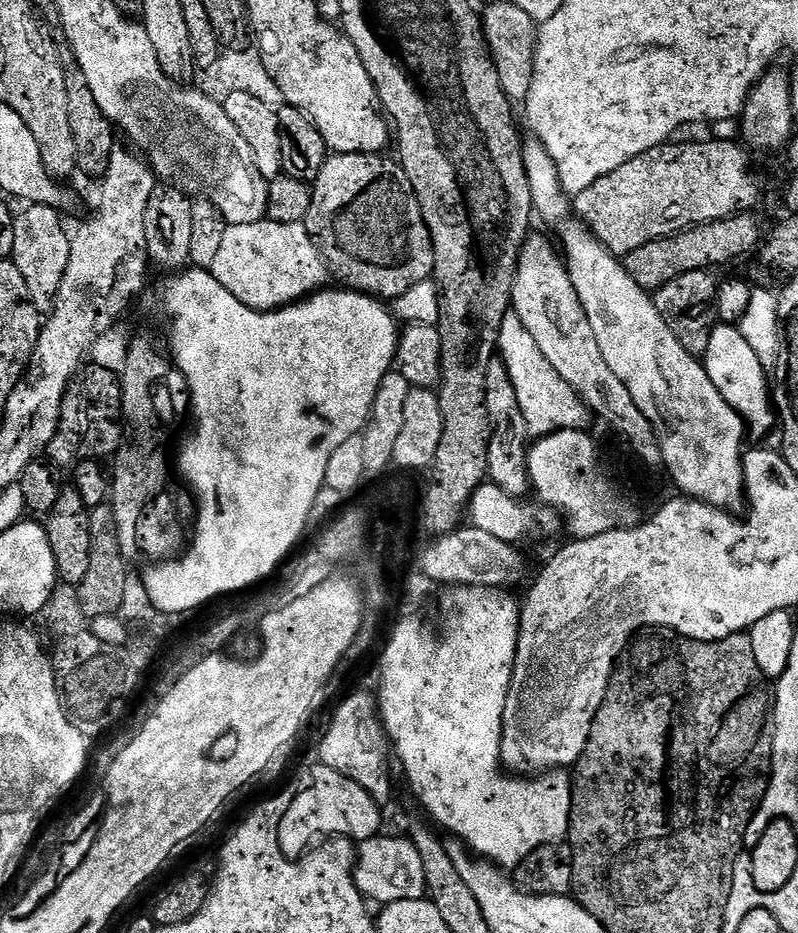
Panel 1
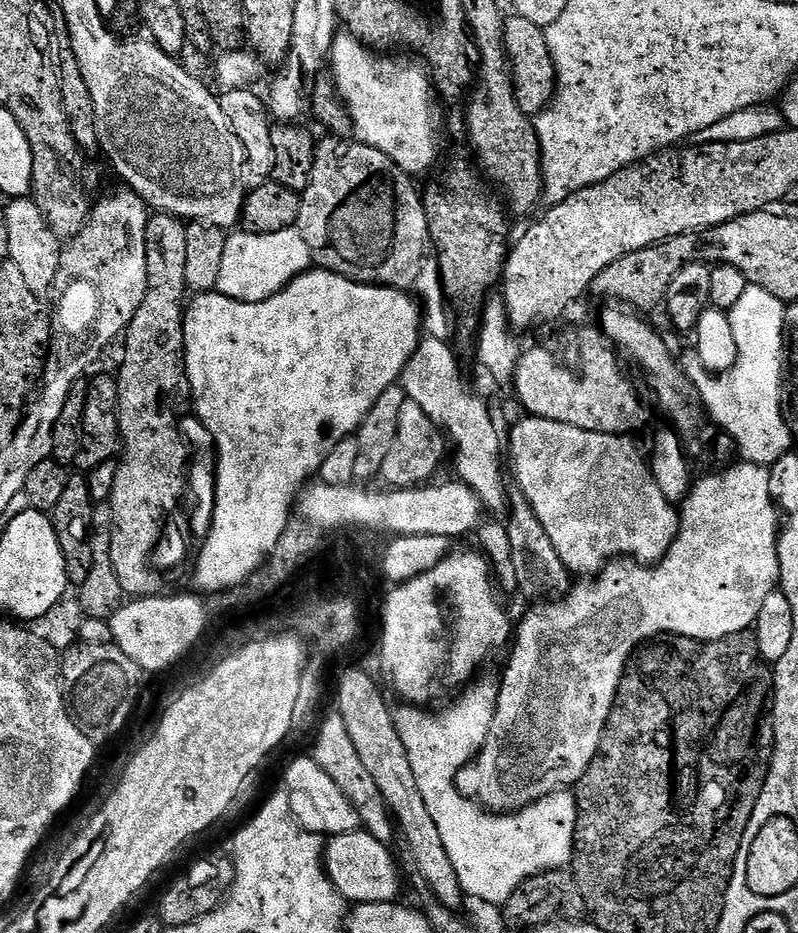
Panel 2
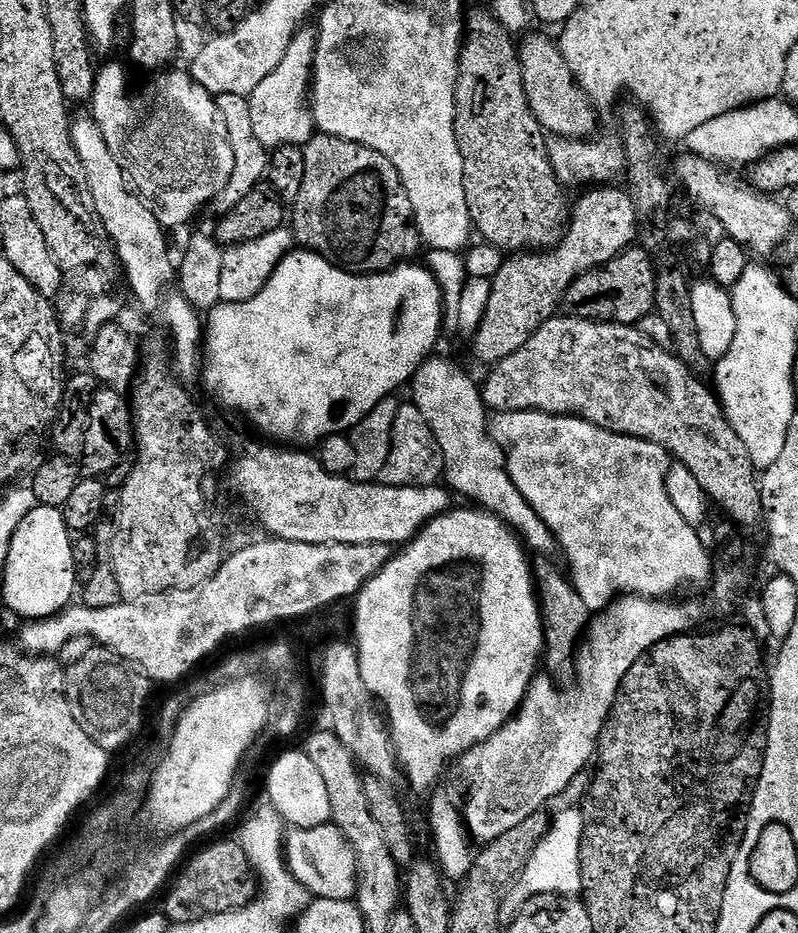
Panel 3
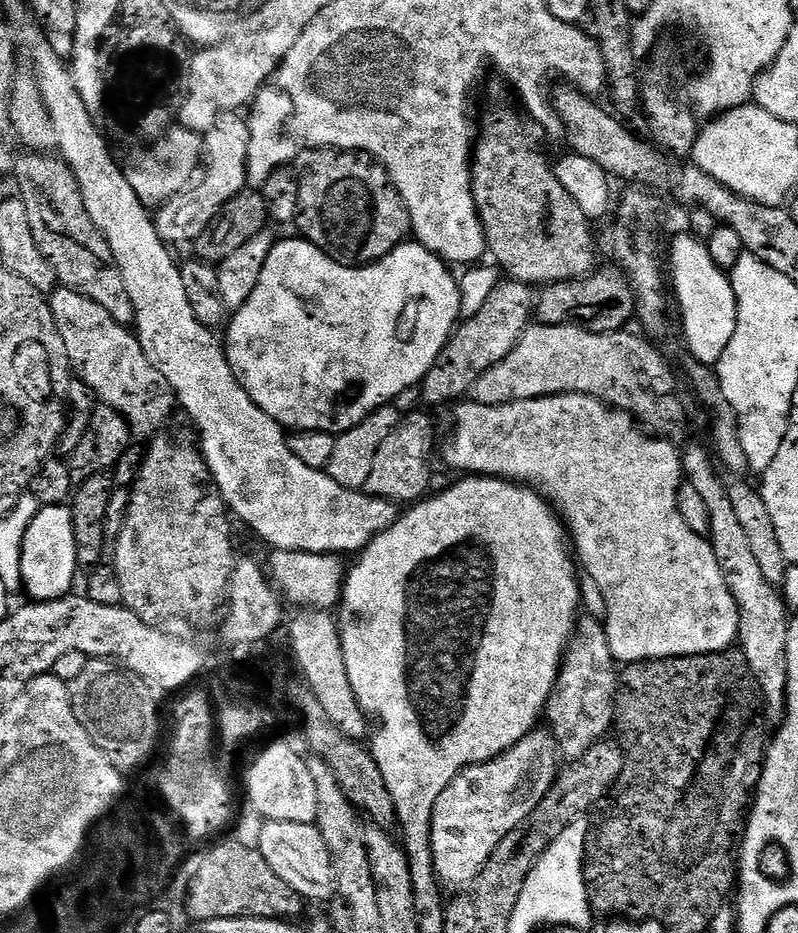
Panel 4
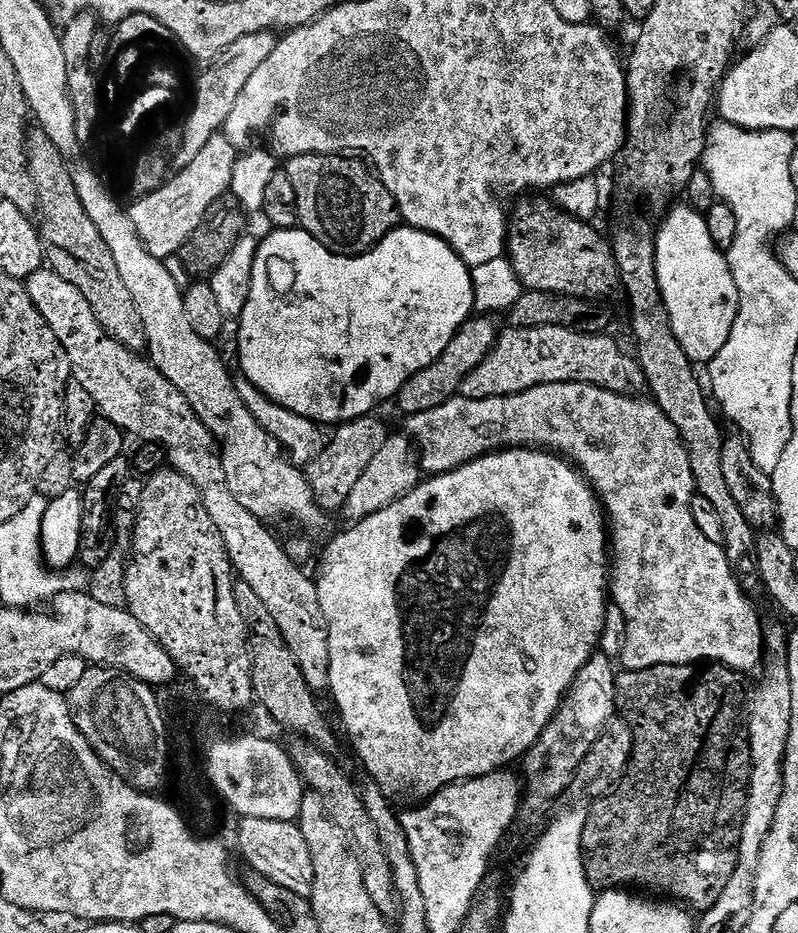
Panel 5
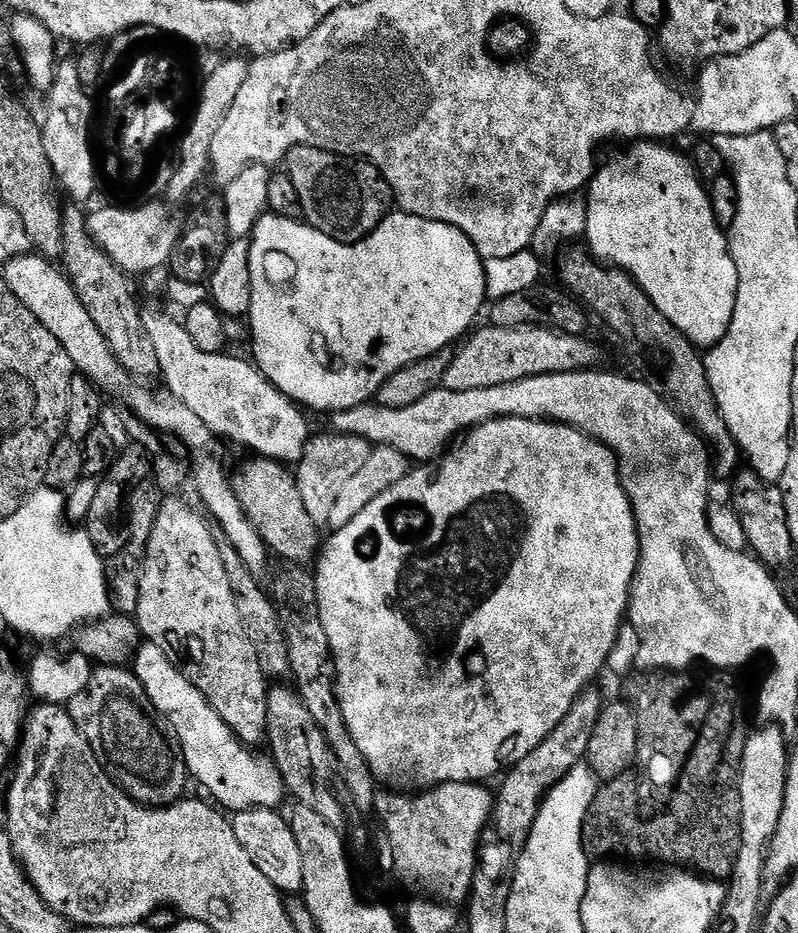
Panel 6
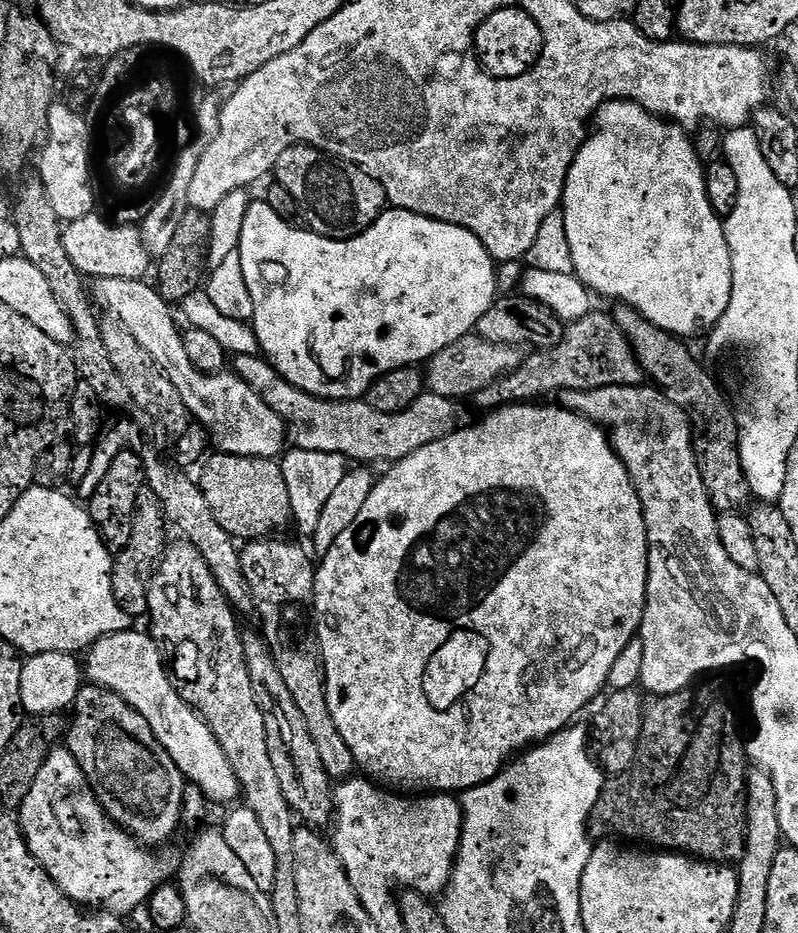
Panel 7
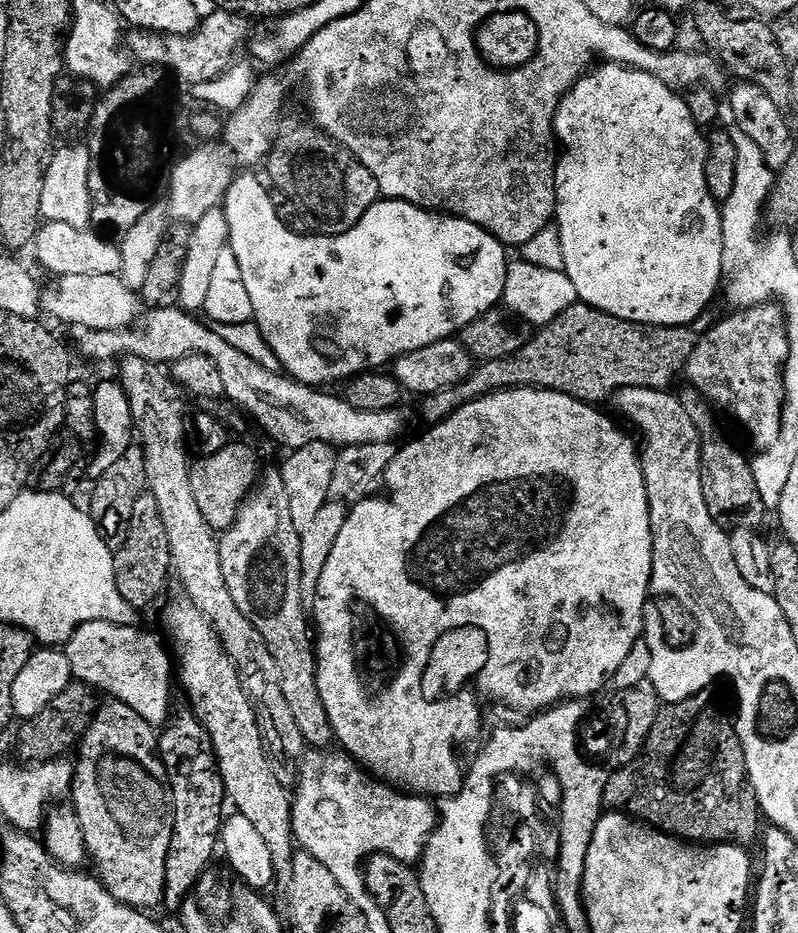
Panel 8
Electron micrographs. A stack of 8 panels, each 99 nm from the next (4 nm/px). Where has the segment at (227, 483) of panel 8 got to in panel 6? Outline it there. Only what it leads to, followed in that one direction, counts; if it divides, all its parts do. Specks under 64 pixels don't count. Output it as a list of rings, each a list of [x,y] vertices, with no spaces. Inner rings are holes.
[[[264,457],[250,458],[231,475],[232,489],[243,506],[251,524],[258,530],[269,551],[281,556],[286,563],[296,568],[306,568],[315,563],[322,546],[320,528],[316,525],[298,491],[295,475],[276,460]]]

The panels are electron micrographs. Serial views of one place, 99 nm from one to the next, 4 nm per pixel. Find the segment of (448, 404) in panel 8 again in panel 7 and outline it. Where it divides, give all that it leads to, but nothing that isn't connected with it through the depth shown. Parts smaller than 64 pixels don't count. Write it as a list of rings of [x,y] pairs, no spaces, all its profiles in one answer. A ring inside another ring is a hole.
[[[593,310],[586,314],[584,318],[578,318],[578,322],[567,325],[564,330],[564,337],[552,348],[536,350],[531,353],[533,356],[525,355],[520,361],[520,365],[500,380],[490,382],[484,390],[478,390],[474,397],[474,403],[483,410],[495,410],[510,404],[523,404],[525,402],[536,402],[541,398],[548,398],[553,393],[559,394],[570,390],[594,390],[595,388],[605,388],[606,386],[634,386],[641,387],[642,373],[640,364],[636,360],[634,350],[630,342],[622,334],[622,330],[613,322],[611,315],[607,311]]]

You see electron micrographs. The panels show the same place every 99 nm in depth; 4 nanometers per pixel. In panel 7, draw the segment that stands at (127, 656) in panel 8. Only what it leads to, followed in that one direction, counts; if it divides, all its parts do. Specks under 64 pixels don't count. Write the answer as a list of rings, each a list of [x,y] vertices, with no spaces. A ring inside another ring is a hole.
[[[136,631],[115,632],[94,642],[86,652],[87,679],[99,688],[116,692],[131,708],[138,710],[146,722],[150,722],[150,730],[154,730],[158,742],[162,742],[166,754],[174,758],[191,787],[200,788],[213,805],[231,805],[231,800],[241,795],[240,783],[218,738],[214,738],[207,722],[180,697],[178,690],[174,690],[155,640],[147,631]]]

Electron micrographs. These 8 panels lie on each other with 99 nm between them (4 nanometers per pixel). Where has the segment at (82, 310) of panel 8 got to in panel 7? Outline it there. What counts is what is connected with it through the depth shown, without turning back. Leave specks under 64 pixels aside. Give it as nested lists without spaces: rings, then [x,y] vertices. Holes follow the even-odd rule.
[[[106,278],[96,280],[94,300],[101,309],[113,312],[115,319],[146,349],[146,354],[158,362],[158,366],[174,382],[174,390],[182,394],[189,413],[208,431],[211,443],[221,453],[248,455],[254,458],[275,460],[285,451],[289,443],[288,425],[241,376],[231,371],[200,372],[186,354],[186,346],[181,329],[176,329],[173,309],[168,301],[160,297],[159,291],[144,280],[126,278]],[[152,287],[152,288],[151,288]],[[100,304],[101,305],[100,305]],[[172,311],[172,312],[171,312]],[[284,443],[286,445],[284,445]],[[217,444],[217,446],[216,446]]]

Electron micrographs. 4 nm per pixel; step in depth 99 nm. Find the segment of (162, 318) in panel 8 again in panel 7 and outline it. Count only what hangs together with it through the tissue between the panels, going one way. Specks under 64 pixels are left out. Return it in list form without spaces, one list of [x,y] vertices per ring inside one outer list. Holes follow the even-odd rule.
[[[237,355],[234,362],[236,362],[235,375],[241,376],[260,395],[262,402],[266,402],[266,406],[270,406],[270,410],[274,410],[274,414],[278,414],[284,419],[285,424],[288,425],[291,443],[302,450],[342,454],[352,462],[368,462],[364,460],[395,462],[414,454],[414,450],[418,450],[422,446],[430,446],[430,442],[438,442],[438,438],[447,436],[458,424],[456,421],[457,401],[447,400],[433,392],[425,391],[424,395],[415,400],[406,410],[386,414],[374,410],[374,406],[370,406],[363,399],[324,400],[320,396],[312,396],[308,392],[298,390],[293,384],[286,382],[282,378],[282,374],[278,374],[278,370],[272,367],[267,359],[261,358],[259,355]]]

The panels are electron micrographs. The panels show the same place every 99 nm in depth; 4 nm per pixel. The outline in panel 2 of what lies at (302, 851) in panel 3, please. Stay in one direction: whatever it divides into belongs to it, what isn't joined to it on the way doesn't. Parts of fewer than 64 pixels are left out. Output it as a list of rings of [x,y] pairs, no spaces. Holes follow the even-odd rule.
[[[363,830],[333,836],[327,841],[323,854],[328,881],[353,905],[395,901],[400,892],[400,868],[392,857],[392,850]]]

